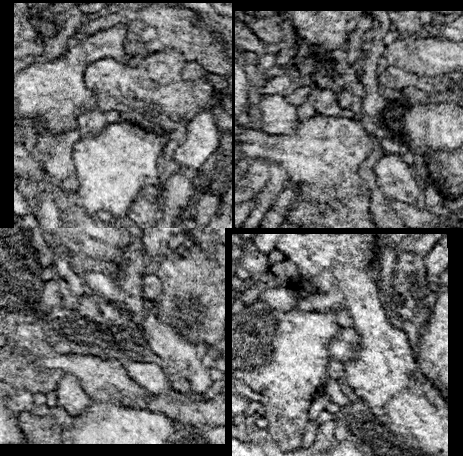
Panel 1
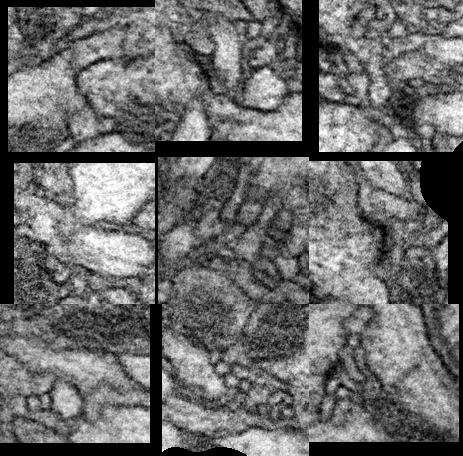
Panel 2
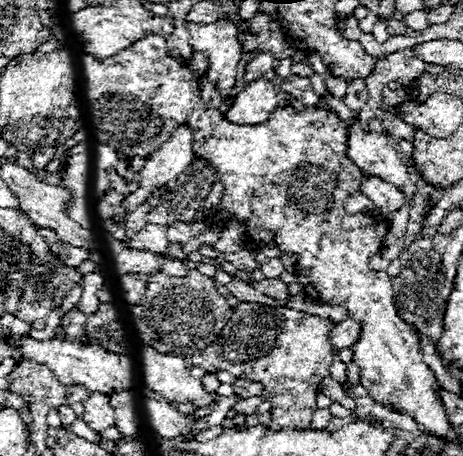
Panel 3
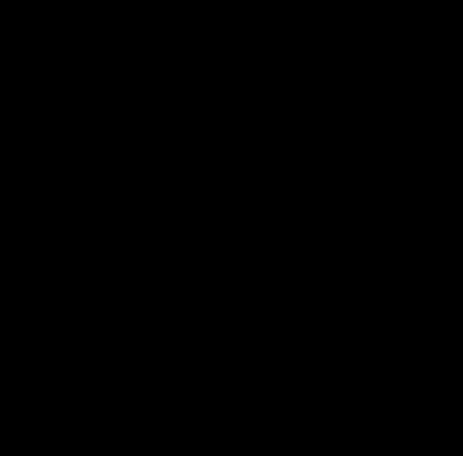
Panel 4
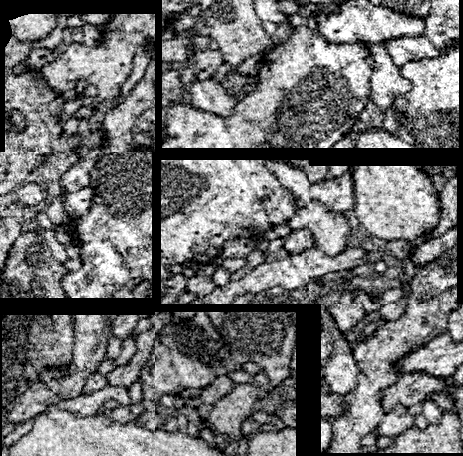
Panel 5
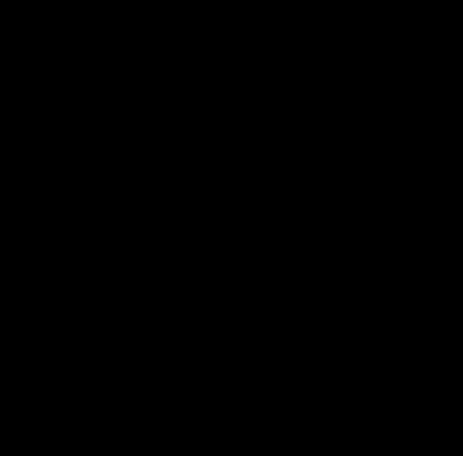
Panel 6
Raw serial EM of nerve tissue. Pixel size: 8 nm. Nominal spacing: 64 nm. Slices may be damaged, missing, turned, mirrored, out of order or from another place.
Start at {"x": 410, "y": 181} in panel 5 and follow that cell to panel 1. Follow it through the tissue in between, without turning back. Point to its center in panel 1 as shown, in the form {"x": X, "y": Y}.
{"x": 113, "y": 169}

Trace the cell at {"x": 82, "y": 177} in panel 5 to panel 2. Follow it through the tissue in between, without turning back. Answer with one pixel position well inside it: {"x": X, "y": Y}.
{"x": 402, "y": 208}

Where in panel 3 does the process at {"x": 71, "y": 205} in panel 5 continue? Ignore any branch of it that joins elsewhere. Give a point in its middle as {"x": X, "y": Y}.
{"x": 358, "y": 203}

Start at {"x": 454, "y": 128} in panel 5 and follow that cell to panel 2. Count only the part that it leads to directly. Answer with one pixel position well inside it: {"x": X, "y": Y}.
{"x": 34, "y": 106}

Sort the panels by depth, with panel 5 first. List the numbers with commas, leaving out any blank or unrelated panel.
5, 3, 2, 1

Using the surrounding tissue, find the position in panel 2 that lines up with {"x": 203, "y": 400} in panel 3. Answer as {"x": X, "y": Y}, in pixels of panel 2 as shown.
{"x": 227, "y": 397}

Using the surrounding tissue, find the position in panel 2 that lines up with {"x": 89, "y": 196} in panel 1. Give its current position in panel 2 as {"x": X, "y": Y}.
{"x": 89, "y": 208}

